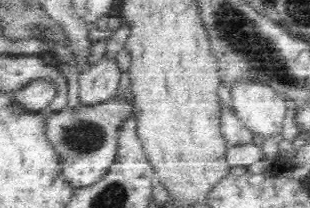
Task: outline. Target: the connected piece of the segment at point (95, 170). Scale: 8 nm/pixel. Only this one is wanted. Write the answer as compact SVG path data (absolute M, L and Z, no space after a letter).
M114 96L105 103L87 107L87 109L77 106L74 109L65 109L65 111L61 111L57 115L48 115L48 137L55 145L56 151L61 158L61 177L67 185L72 188L84 188L96 184L109 173L109 169L112 168L117 159L122 135L121 129L131 119L133 112L132 101L129 97L117 98Z

